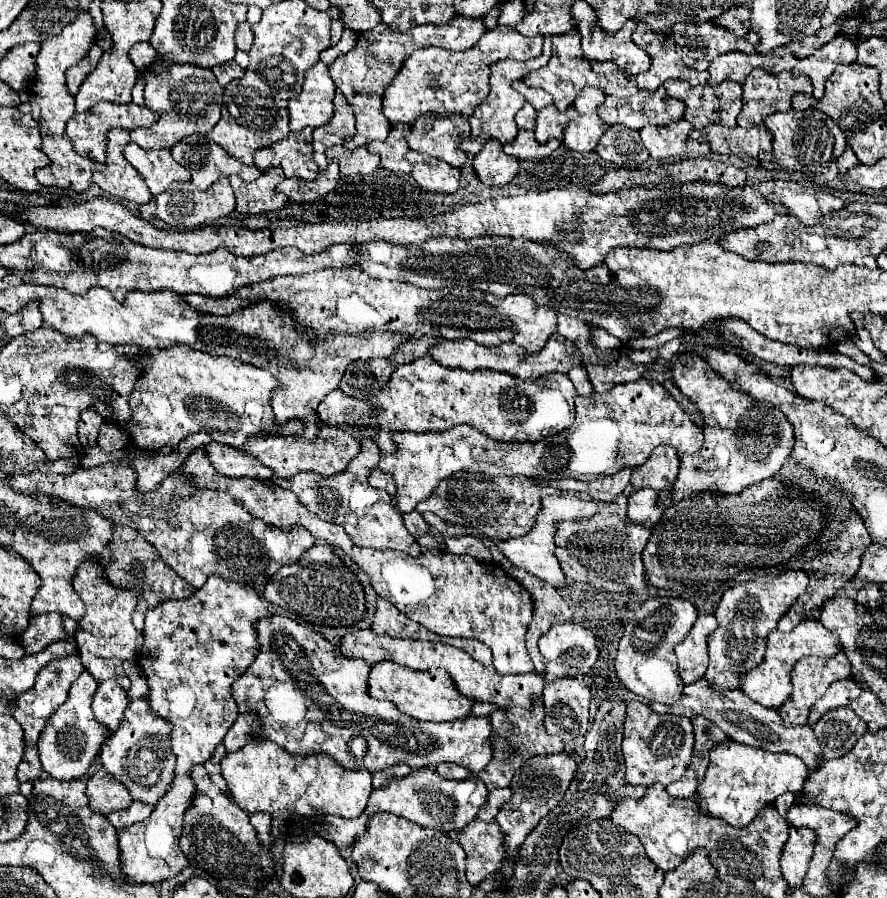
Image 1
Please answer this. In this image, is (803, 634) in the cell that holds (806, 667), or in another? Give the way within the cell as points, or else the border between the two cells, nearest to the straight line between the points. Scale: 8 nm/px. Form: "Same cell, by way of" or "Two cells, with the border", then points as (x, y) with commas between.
Two cells, with the border (777, 709), (792, 694), (790, 673), (793, 666), (801, 658), (810, 655), (831, 657), (837, 654), (837, 652), (842, 651)

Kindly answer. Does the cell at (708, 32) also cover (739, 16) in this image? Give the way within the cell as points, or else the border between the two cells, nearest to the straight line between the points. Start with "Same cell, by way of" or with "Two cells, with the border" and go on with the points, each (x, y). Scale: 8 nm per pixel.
Two cells, with the border (713, 21), (719, 26), (732, 30), (733, 34), (736, 34), (739, 38), (744, 38), (756, 47)

